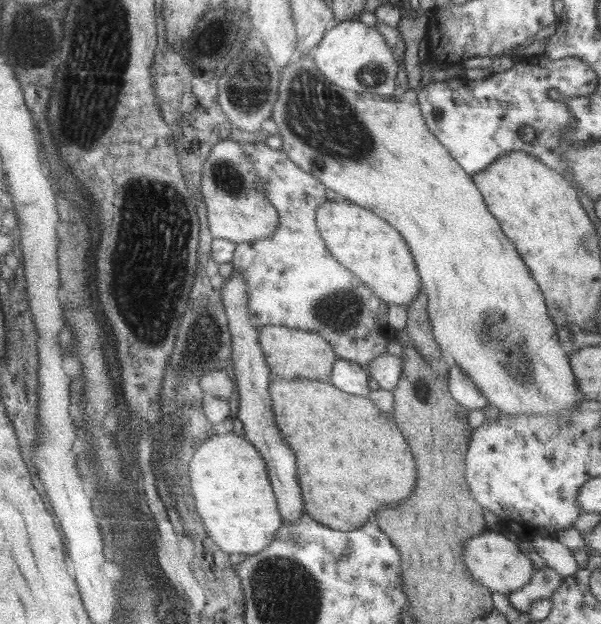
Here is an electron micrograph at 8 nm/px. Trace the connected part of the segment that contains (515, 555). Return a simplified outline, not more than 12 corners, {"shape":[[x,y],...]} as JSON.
{"shape":[[488,530],[466,541],[474,578],[508,596],[535,572],[518,545]]}

